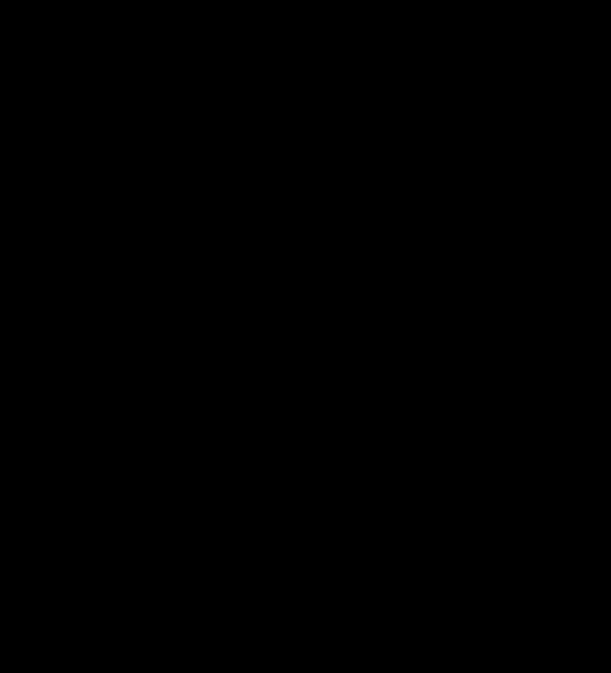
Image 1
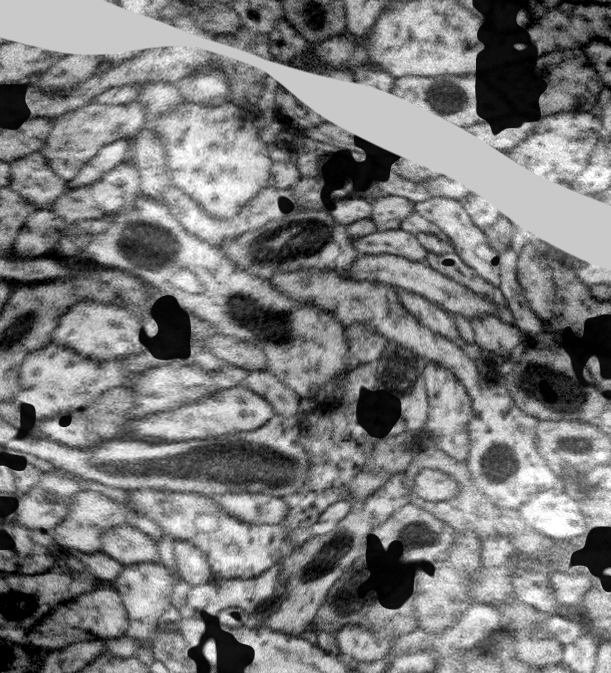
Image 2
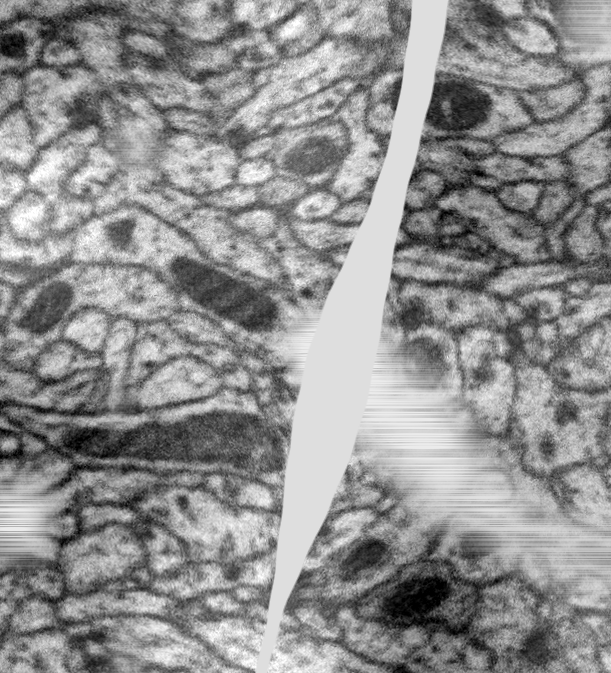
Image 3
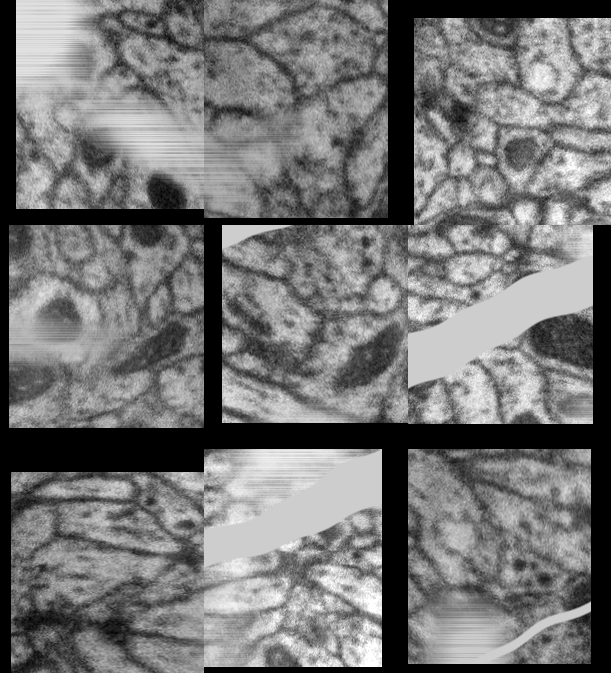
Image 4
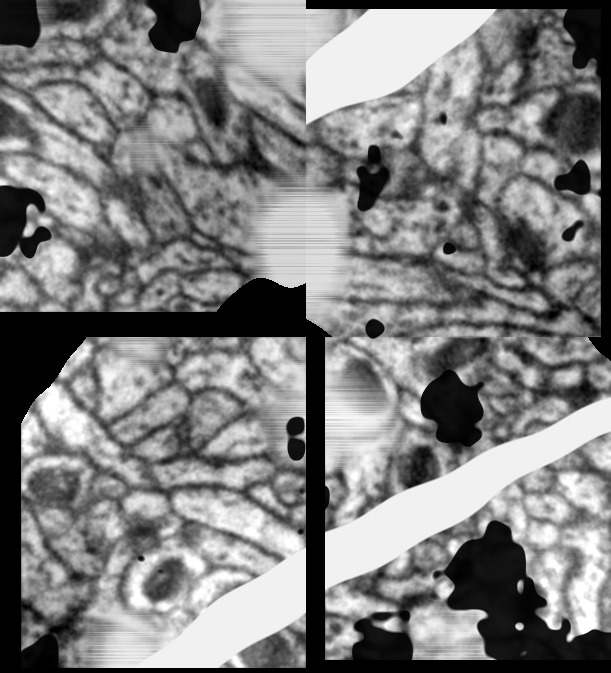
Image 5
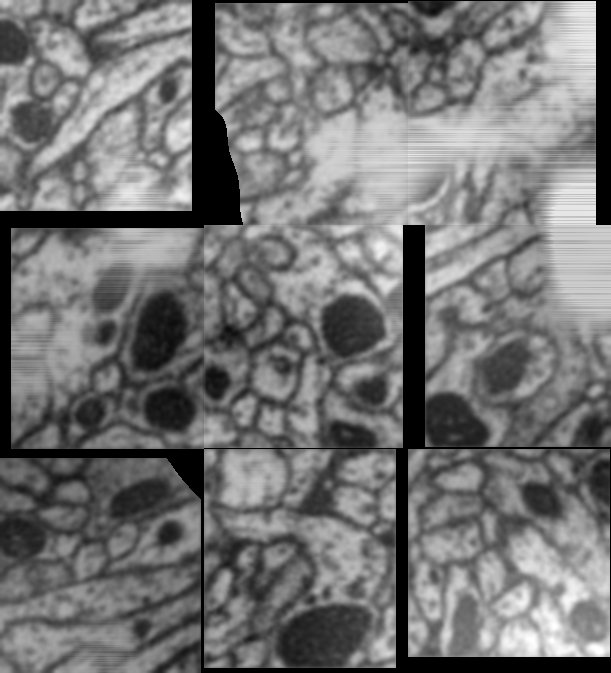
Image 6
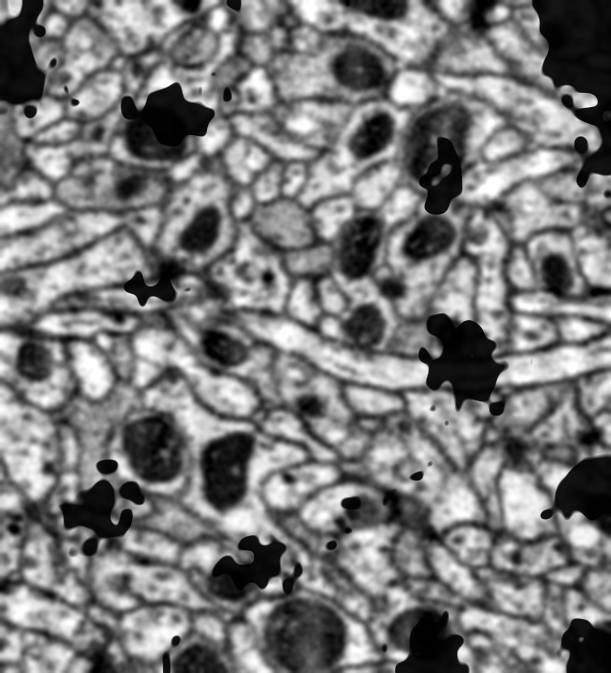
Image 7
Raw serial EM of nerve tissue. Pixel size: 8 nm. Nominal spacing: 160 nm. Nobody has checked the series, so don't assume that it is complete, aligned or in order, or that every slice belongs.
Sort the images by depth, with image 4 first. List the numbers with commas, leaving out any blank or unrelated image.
4, 2, 3, 5, 6, 7

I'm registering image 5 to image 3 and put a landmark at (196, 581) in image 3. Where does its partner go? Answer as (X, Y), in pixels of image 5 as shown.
(544, 280)

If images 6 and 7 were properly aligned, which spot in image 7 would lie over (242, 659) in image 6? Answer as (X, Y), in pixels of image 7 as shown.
(489, 625)

